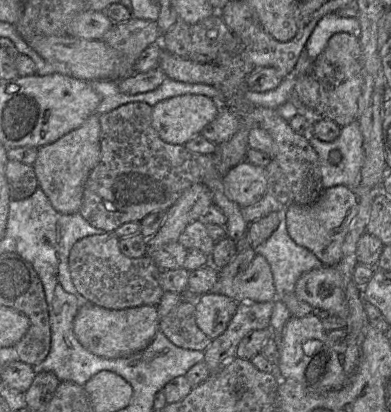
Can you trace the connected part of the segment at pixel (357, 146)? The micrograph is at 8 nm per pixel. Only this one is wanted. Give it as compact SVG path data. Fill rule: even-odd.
M358 121L341 127L339 136L332 142L321 141L311 133L308 141L318 154L324 189L337 185L357 188L361 180L361 168L364 164L363 135ZM339 150L341 161L333 165L329 162L329 154Z

